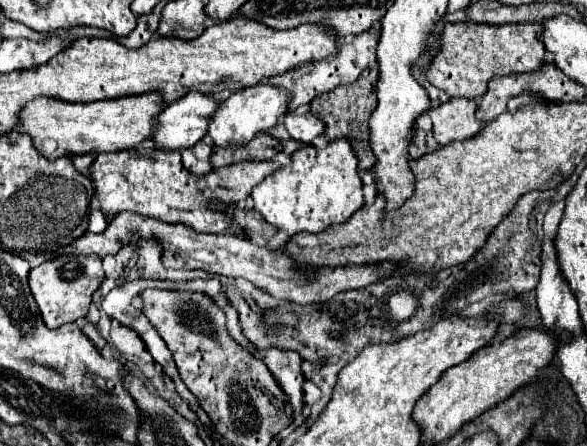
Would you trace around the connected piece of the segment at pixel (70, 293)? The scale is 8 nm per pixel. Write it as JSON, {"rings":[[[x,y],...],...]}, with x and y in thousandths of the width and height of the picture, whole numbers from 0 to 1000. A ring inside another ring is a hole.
{"rings":[[[109,570],[92,583],[78,583],[51,605],[51,650],[61,668],[68,704],[82,735],[99,735],[106,726],[126,722],[150,704],[157,659],[170,641],[177,619],[174,583],[164,574],[129,574]]]}

